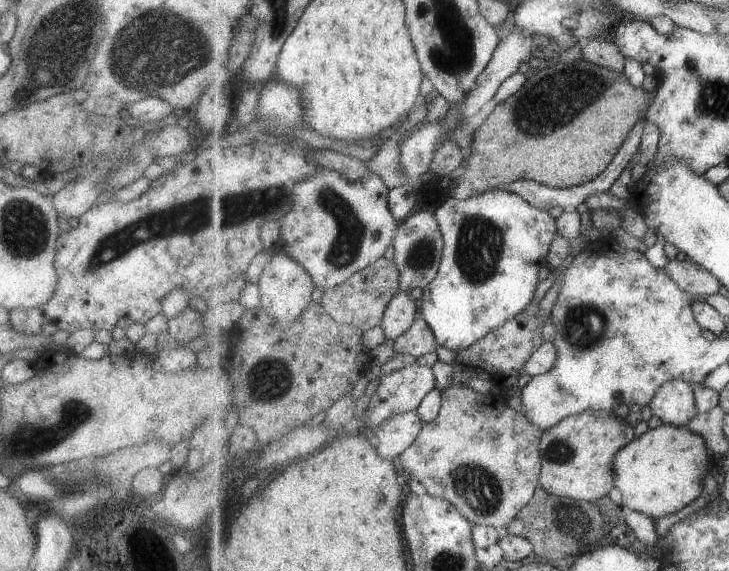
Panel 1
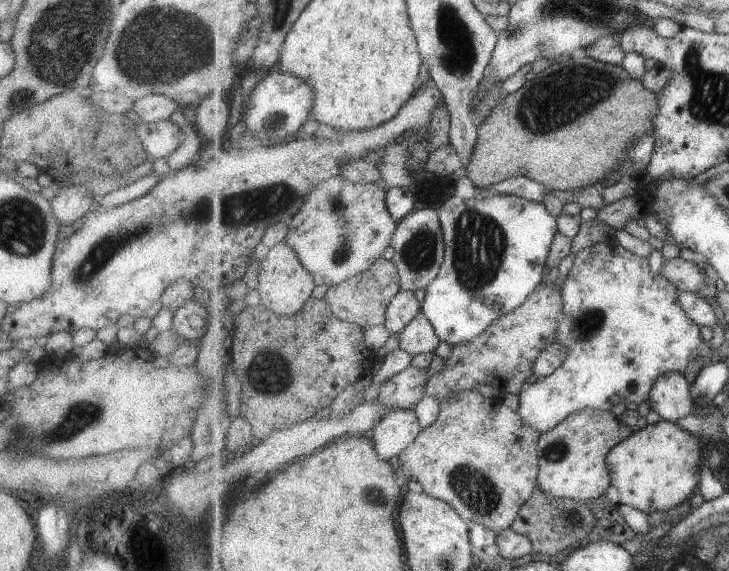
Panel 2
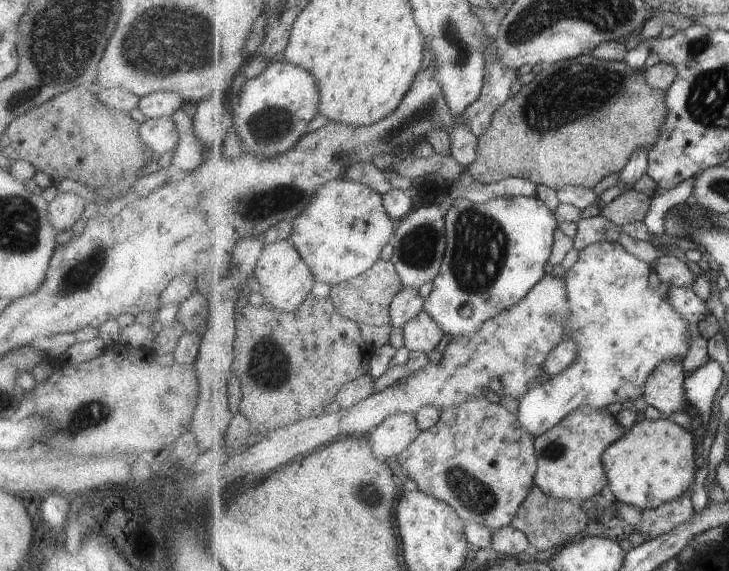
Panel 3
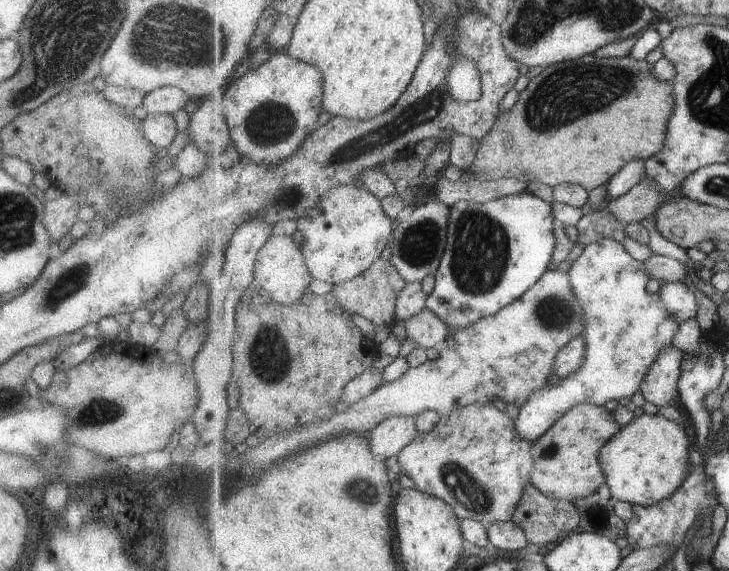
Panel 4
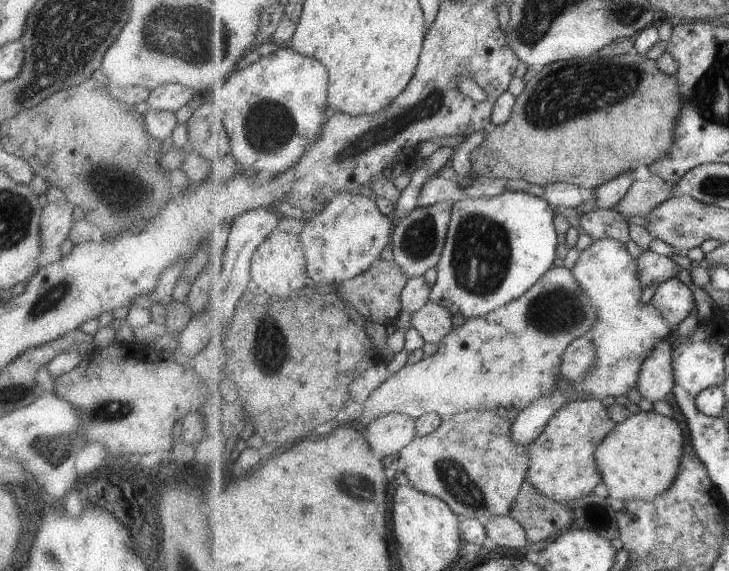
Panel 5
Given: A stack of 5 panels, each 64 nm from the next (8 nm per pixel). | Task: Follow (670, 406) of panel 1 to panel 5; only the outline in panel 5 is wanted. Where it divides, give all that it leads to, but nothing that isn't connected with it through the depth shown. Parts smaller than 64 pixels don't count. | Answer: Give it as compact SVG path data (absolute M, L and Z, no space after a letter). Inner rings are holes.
M665 338L643 362L637 389L642 397L651 402L659 402L673 393L677 374L678 371L673 366L673 346L669 339Z

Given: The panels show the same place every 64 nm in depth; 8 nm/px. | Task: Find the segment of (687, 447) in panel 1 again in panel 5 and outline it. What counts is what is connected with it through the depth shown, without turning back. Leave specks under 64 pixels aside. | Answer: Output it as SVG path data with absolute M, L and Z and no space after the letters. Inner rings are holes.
M653 411L632 414L601 442L595 460L603 476L608 494L622 501L655 500L667 492L679 476L685 454L685 434L681 426L667 416Z

